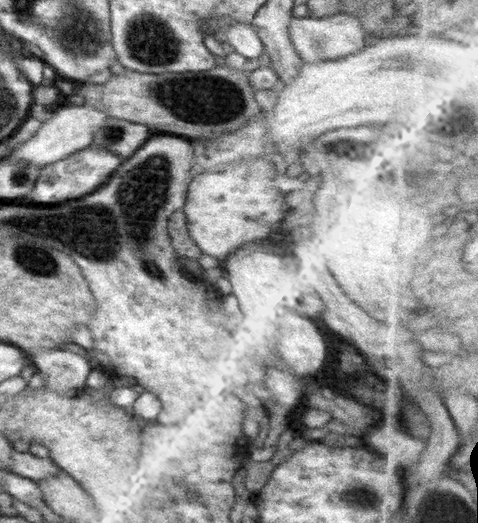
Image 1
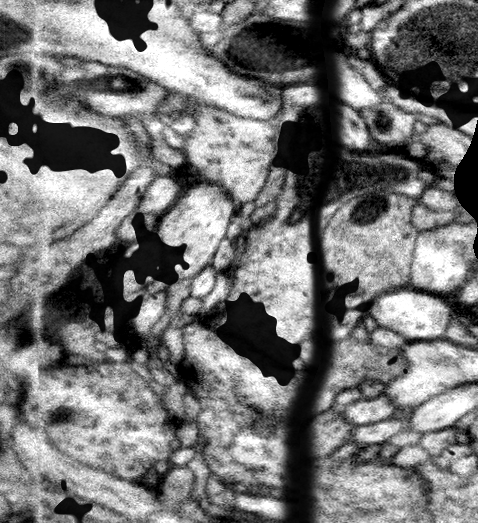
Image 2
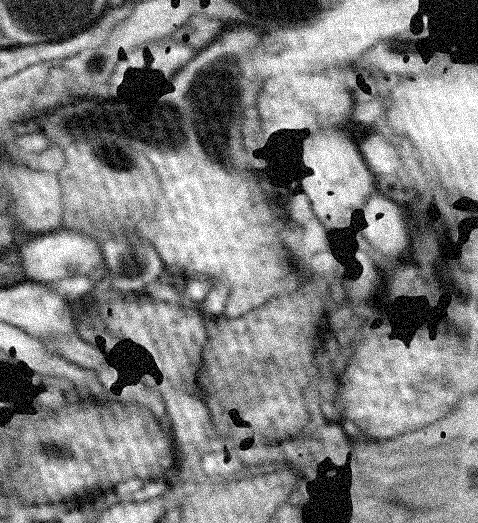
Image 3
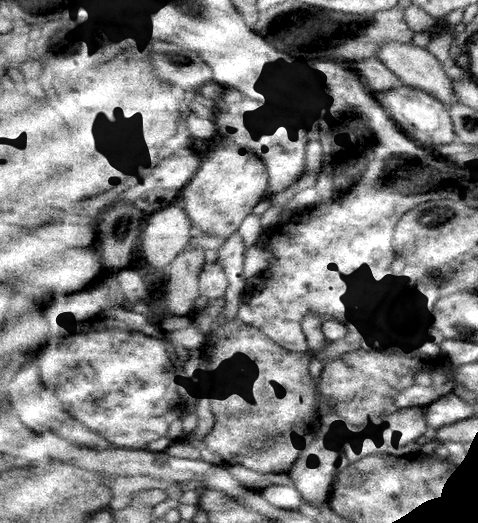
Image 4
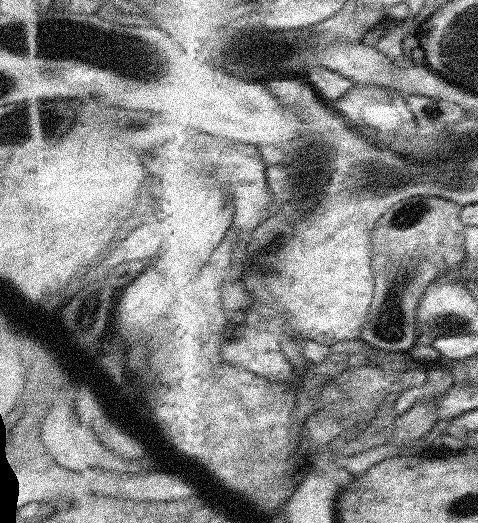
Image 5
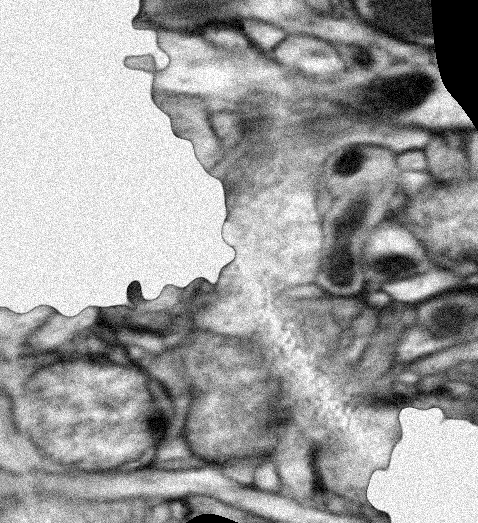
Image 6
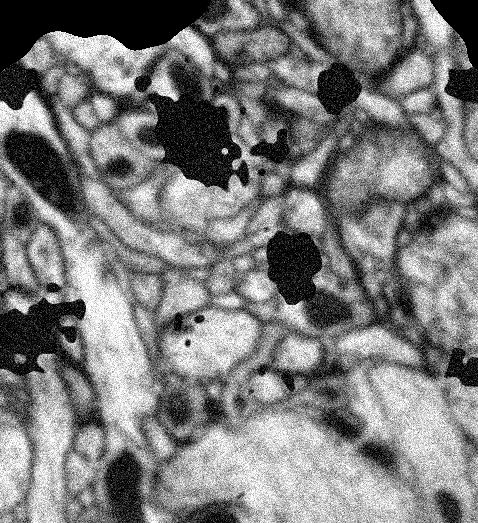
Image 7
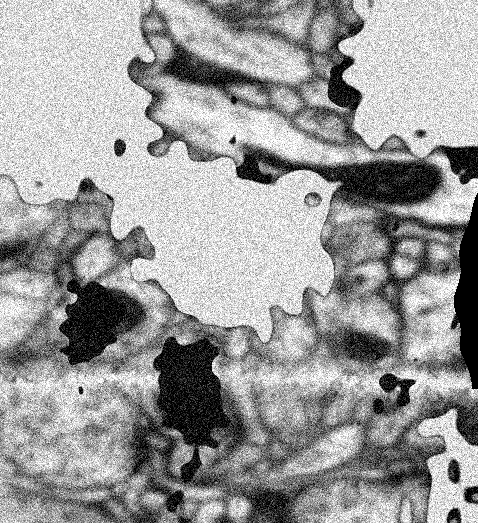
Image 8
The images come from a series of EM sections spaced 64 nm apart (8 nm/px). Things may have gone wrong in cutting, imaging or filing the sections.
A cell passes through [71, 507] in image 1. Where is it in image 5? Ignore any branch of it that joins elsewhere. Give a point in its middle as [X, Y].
[413, 424]

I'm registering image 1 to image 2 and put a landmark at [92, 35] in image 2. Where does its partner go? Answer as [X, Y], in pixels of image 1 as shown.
[364, 100]

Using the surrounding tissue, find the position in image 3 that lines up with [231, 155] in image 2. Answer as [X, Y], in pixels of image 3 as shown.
[306, 109]

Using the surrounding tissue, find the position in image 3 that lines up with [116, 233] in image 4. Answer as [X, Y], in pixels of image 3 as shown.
[428, 229]

